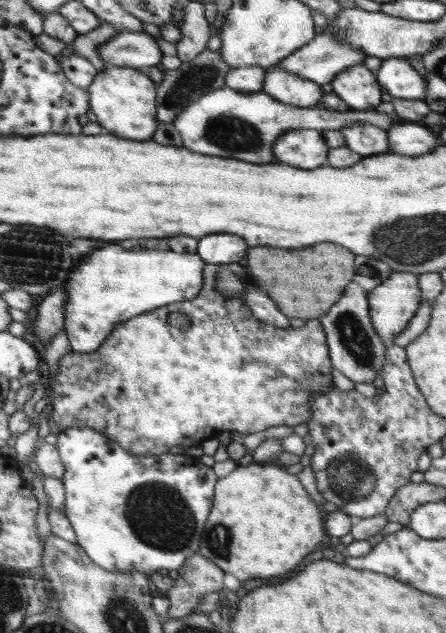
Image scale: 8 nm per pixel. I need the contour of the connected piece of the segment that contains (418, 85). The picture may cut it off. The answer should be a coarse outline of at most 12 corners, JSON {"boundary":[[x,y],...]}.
{"boundary":[[403,57],[382,59],[377,74],[392,97],[427,96],[424,77]]}

